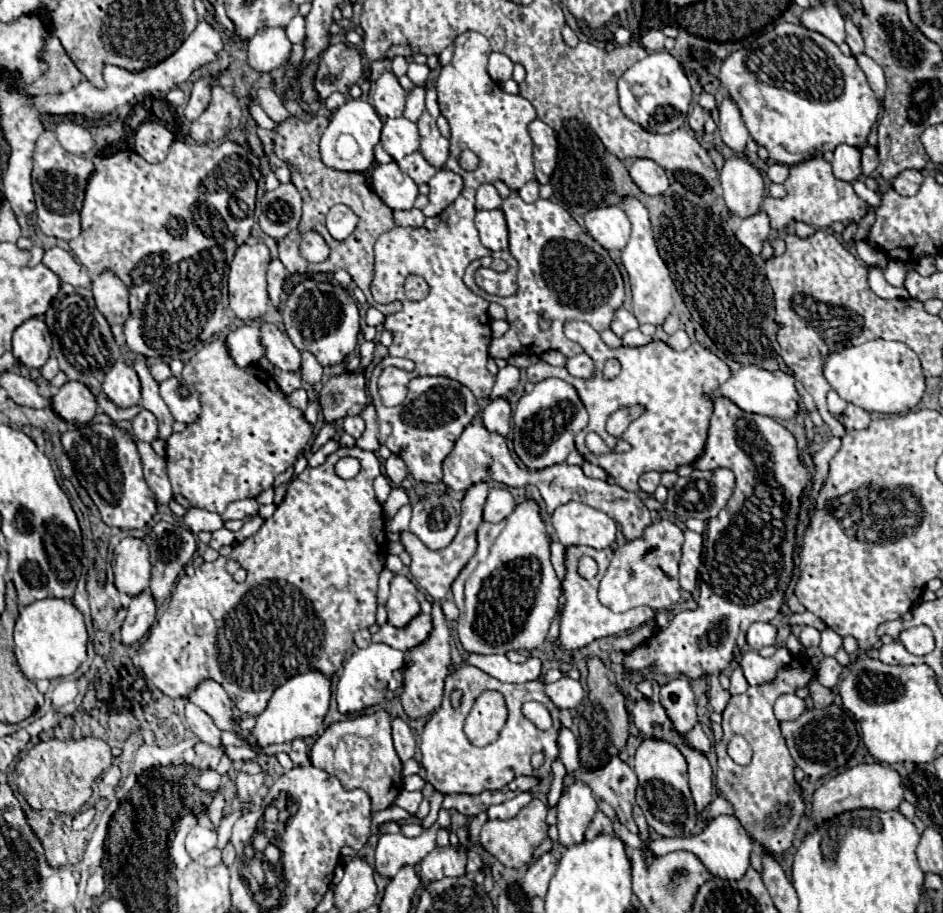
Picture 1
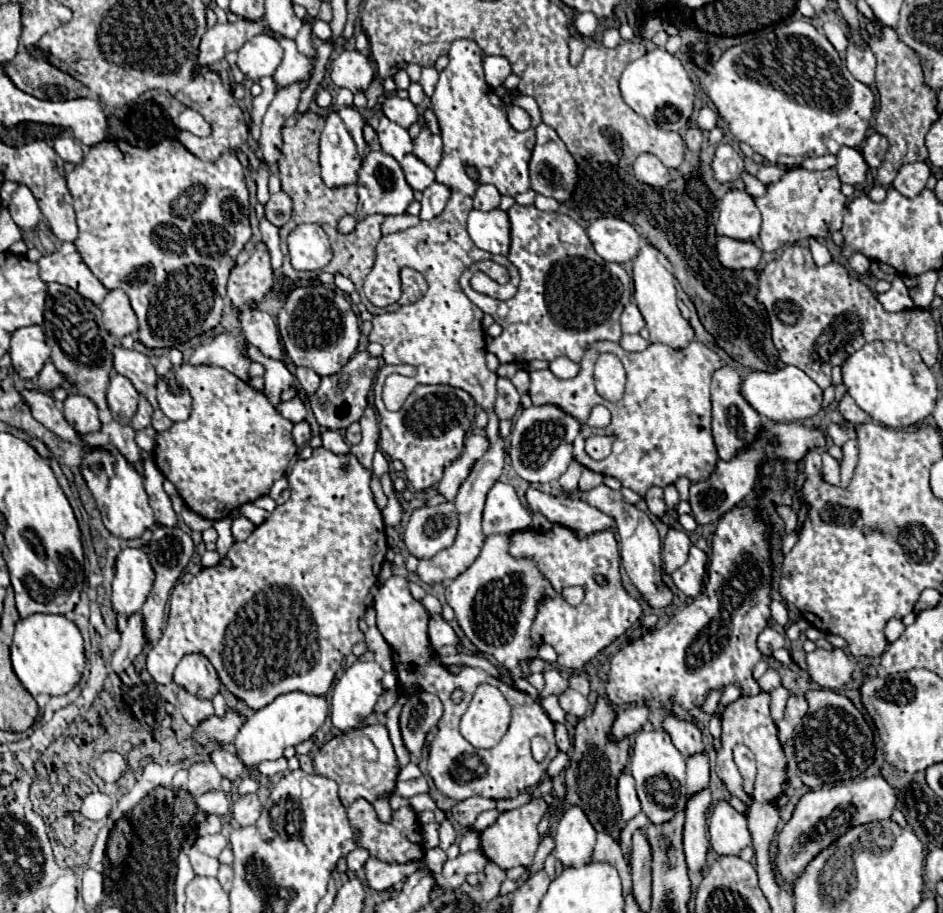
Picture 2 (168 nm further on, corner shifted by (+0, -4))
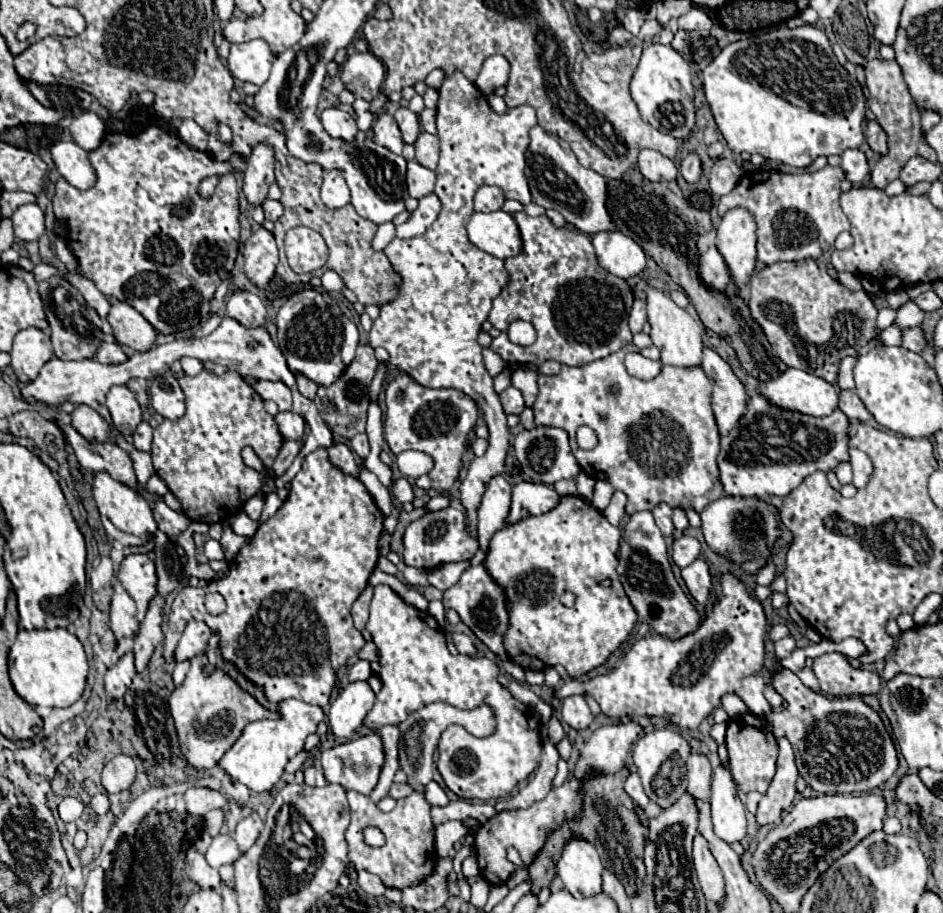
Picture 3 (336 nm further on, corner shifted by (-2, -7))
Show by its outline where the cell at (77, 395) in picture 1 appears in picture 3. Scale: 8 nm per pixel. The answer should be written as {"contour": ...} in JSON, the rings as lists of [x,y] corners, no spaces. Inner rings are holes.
{"contour":[[[78,405],[72,411],[72,427],[88,441],[92,443],[104,443],[110,437],[110,425],[98,415],[94,413],[94,409],[90,409],[88,405]]]}

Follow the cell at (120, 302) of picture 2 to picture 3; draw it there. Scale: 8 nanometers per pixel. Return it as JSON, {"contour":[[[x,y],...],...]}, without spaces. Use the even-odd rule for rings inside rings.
{"contour":[[[114,301],[108,313],[108,321],[114,329],[118,343],[132,347],[134,351],[150,351],[156,341],[156,329],[128,303]]]}

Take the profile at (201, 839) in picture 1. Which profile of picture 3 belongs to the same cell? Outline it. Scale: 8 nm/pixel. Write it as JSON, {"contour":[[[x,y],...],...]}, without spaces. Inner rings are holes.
{"contour":[[[220,833],[218,837],[214,837],[212,845],[206,851],[206,861],[214,869],[222,865],[232,865],[238,857],[240,857],[240,851],[228,833]]]}

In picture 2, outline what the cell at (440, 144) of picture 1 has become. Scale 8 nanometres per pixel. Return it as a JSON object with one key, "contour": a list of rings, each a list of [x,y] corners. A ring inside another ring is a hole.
{"contour":[[[426,126],[420,130],[418,138],[414,140],[414,154],[430,168],[434,170],[440,164],[442,158],[442,138],[432,134]]]}

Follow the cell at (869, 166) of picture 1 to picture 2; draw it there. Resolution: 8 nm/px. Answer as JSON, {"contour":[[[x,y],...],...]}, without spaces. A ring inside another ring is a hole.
{"contour":[[[872,132],[872,134],[866,138],[864,146],[862,146],[862,156],[864,156],[866,164],[868,164],[870,168],[878,168],[878,166],[882,164],[882,160],[884,160],[886,148],[888,148],[888,140],[886,140],[882,134]]]}

